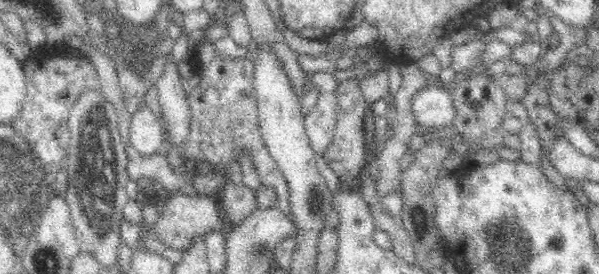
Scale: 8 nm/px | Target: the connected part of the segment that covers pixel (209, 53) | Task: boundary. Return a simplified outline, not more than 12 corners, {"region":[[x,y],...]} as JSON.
{"region":[[201,43],[193,122],[177,152],[226,171],[249,146],[260,183],[295,226],[285,176],[260,132],[253,61]]}

